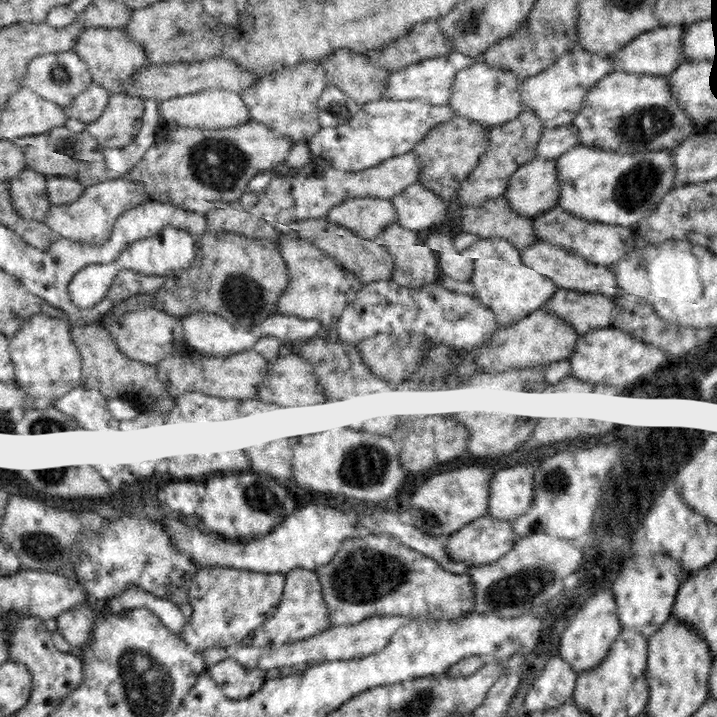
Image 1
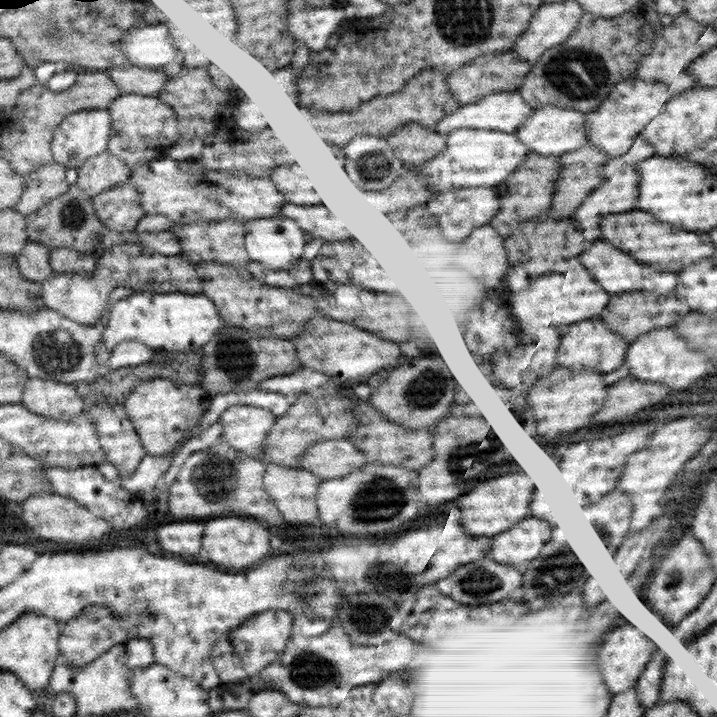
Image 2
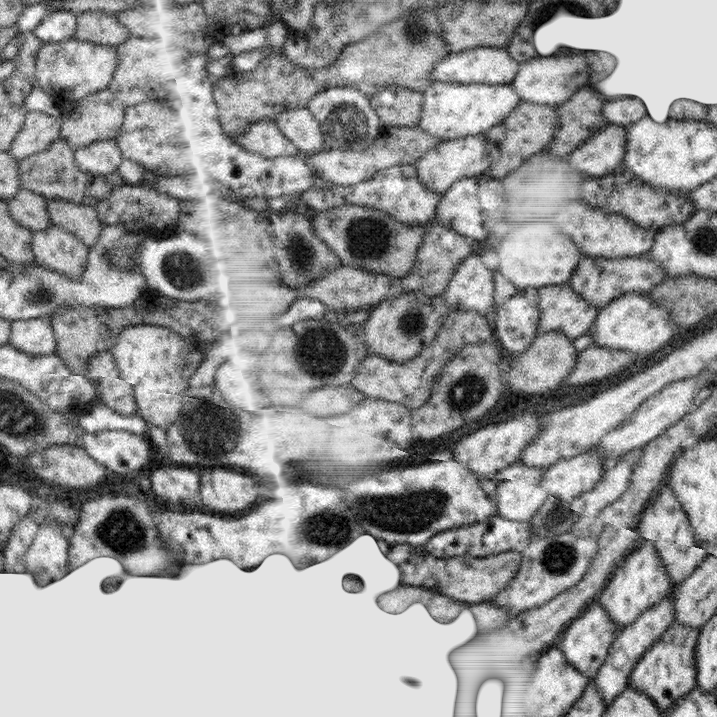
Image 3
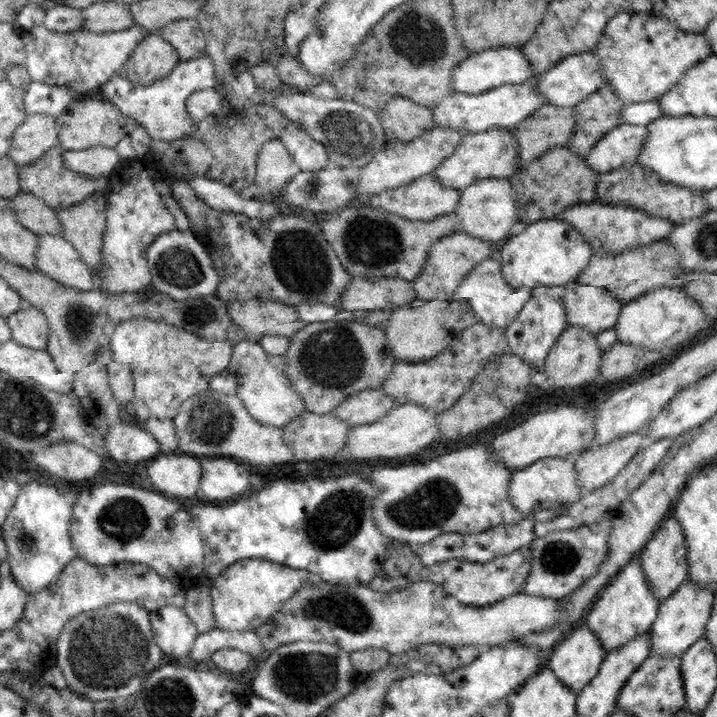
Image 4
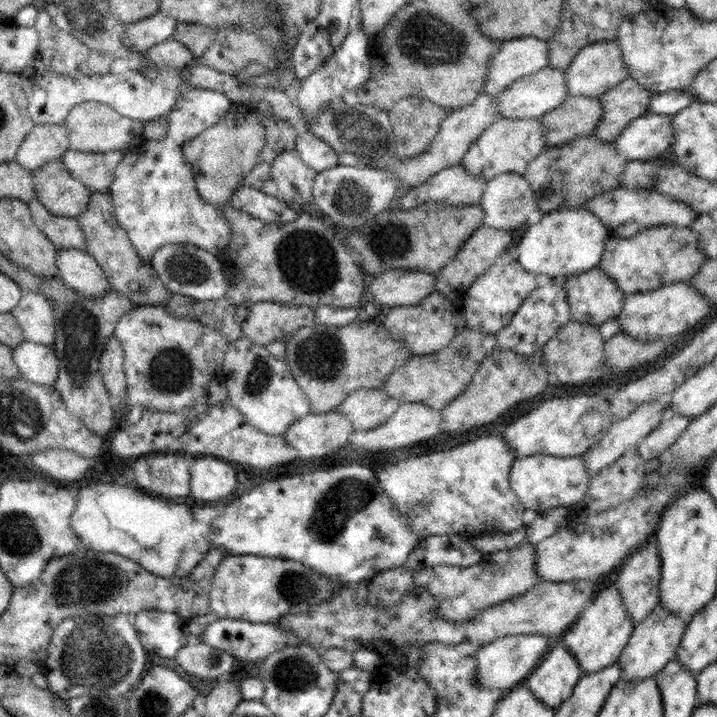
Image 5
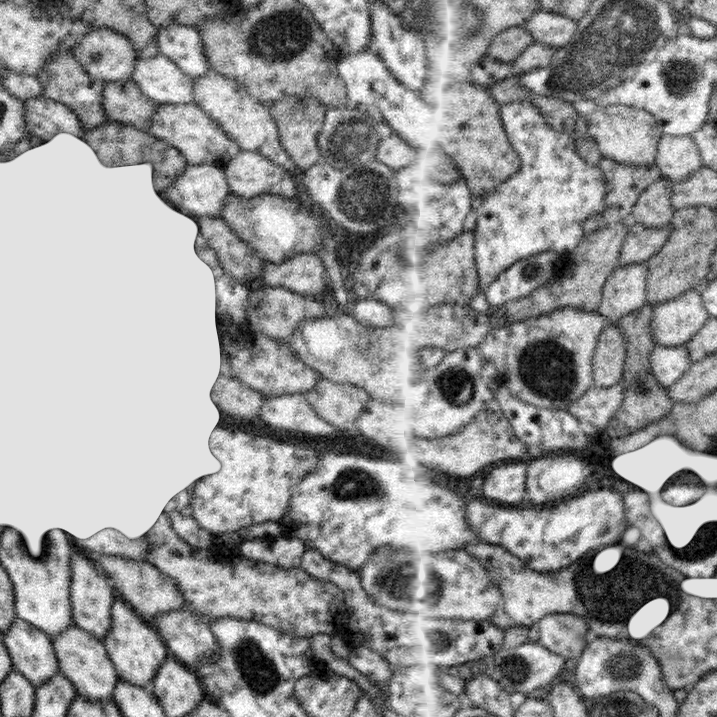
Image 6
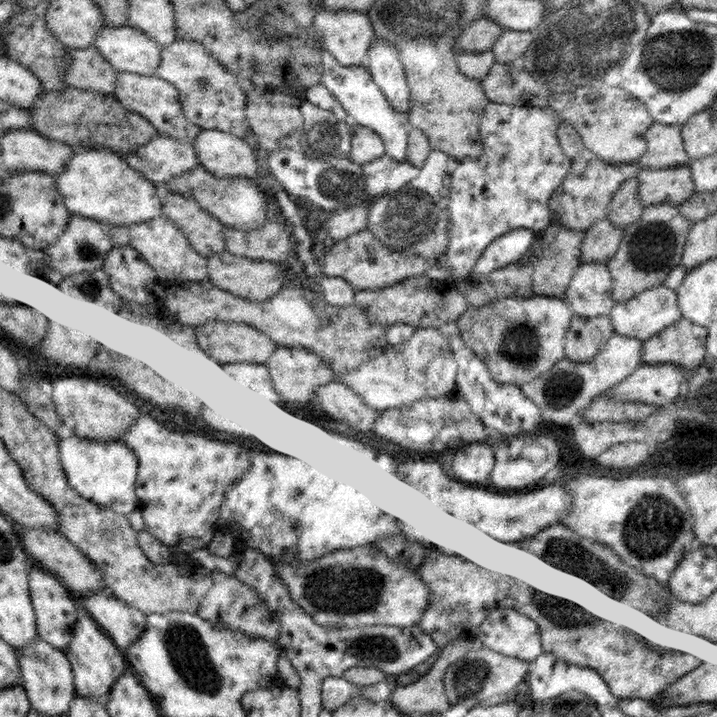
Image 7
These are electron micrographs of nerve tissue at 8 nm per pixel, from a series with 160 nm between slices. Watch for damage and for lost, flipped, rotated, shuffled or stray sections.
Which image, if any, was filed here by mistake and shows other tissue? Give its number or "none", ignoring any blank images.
none

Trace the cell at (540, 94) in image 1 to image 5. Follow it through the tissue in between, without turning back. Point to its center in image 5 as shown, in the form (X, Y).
(666, 52)

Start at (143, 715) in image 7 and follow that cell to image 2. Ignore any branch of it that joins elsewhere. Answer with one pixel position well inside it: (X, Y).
(626, 651)

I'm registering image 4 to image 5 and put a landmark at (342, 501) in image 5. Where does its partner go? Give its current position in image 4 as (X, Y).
(350, 500)

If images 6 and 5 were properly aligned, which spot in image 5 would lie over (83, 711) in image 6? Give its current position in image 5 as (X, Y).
(633, 716)

